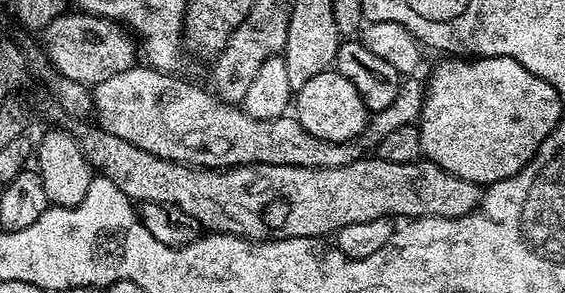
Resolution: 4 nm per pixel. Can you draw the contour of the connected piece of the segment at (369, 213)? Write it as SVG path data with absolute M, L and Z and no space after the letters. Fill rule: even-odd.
M45 97L38 103L38 107L42 110L42 115L47 119L47 124L53 125L55 128L66 131L80 145L80 149L84 153L84 157L89 161L91 168L101 178L112 181L112 185L116 185L116 189L120 189L120 193L124 193L130 200L138 203L159 203L171 209L177 209L187 220L193 221L199 228L205 229L210 233L219 235L239 235L242 239L291 239L292 237L319 237L333 236L344 225L352 225L356 221L372 221L383 217L395 217L394 215L402 215L401 217L409 217L412 219L423 219L431 215L432 217L460 217L466 215L469 211L475 211L478 204L482 202L483 188L479 184L472 181L464 181L464 177L456 177L452 173L448 173L444 169L440 169L440 165L429 161L419 161L417 163L397 163L396 161L384 161L377 157L363 157L352 161L343 167L297 167L296 165L268 165L267 163L249 163L248 165L240 165L239 167L224 167L215 169L212 167L189 167L187 163L177 163L176 161L168 161L159 155L148 153L144 149L136 149L136 145L132 145L128 141L124 141L124 137L116 137L116 133L108 133L104 128L81 119L73 119L68 113L64 113L64 109L59 105L58 100L53 97Z

